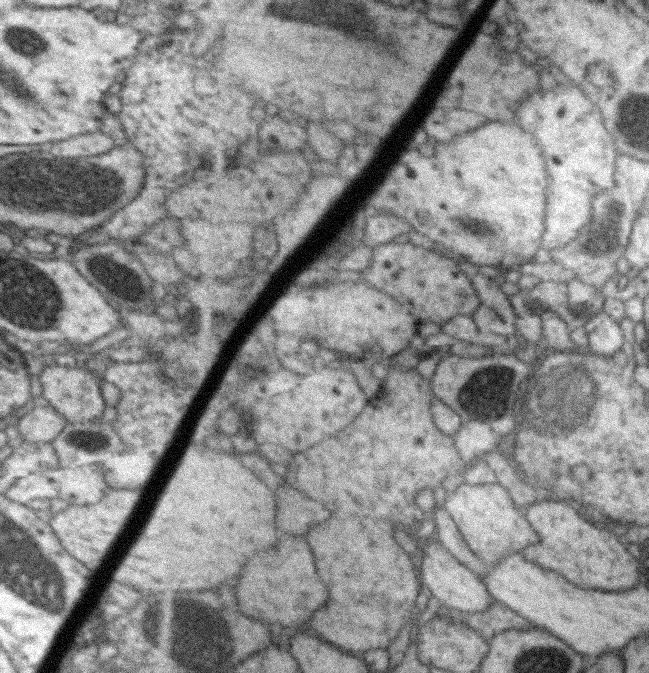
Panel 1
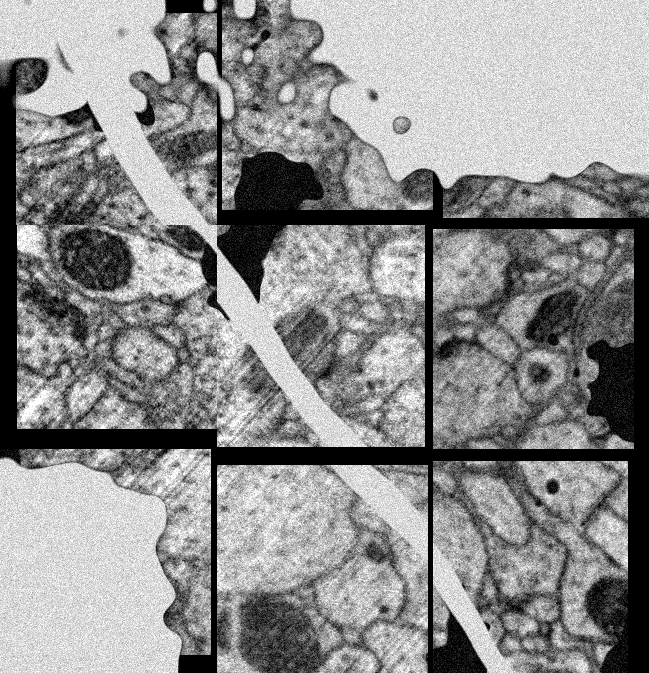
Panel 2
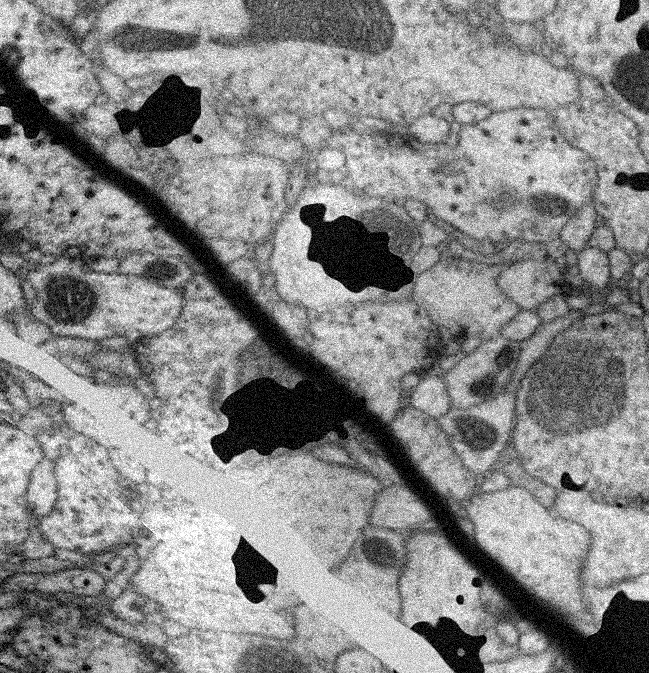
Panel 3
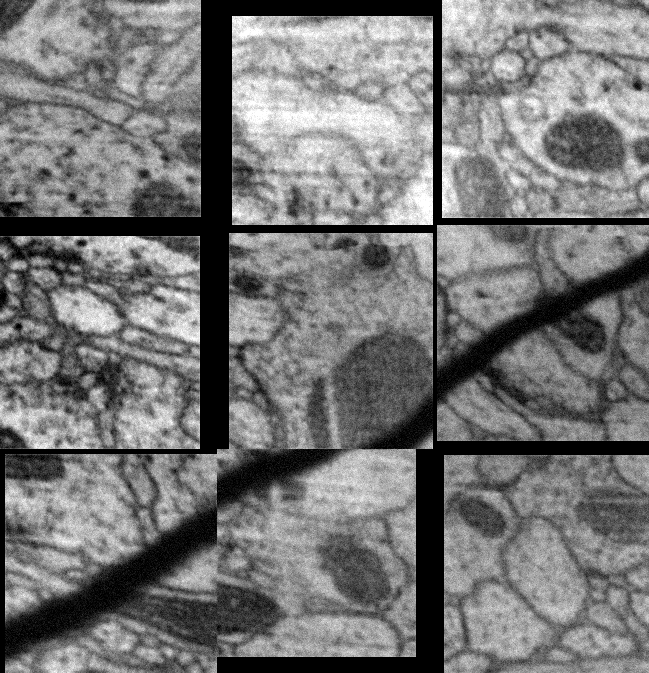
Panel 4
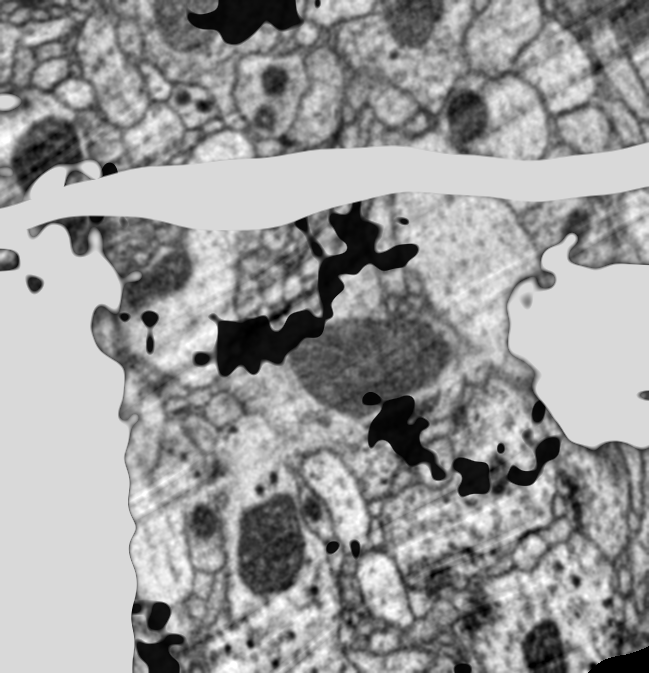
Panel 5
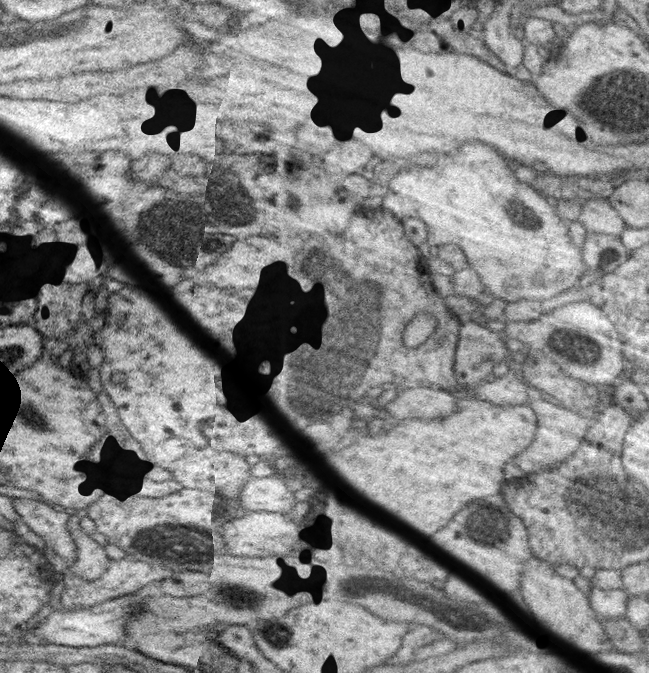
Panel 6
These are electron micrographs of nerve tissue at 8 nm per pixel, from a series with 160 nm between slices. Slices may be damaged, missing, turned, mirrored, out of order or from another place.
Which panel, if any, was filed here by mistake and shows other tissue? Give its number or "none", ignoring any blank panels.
none

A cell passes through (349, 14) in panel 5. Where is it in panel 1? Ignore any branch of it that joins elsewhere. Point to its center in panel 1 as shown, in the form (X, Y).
(493, 528)

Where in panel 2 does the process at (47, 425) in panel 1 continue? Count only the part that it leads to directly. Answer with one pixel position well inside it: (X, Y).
(83, 391)

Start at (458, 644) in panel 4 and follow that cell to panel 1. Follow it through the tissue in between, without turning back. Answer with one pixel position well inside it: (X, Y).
(277, 666)

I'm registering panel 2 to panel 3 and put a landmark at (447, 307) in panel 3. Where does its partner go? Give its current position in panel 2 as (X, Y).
(509, 248)

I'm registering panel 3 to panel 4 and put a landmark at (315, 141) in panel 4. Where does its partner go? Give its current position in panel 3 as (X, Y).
(234, 170)

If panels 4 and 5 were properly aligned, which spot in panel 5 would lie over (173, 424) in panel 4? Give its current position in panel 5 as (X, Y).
(449, 508)

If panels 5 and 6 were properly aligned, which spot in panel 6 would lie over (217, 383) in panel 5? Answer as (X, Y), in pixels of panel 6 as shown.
(377, 199)

